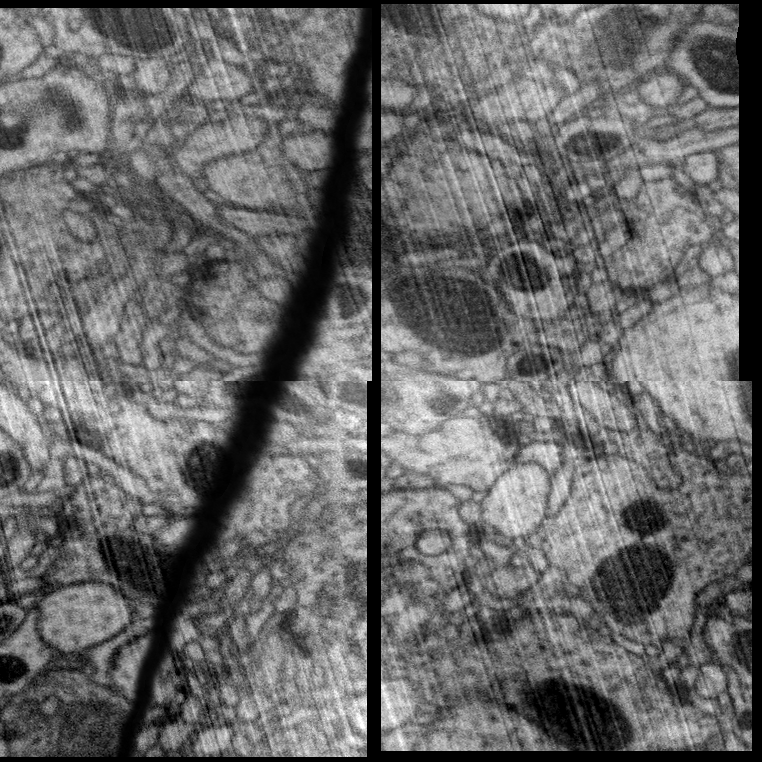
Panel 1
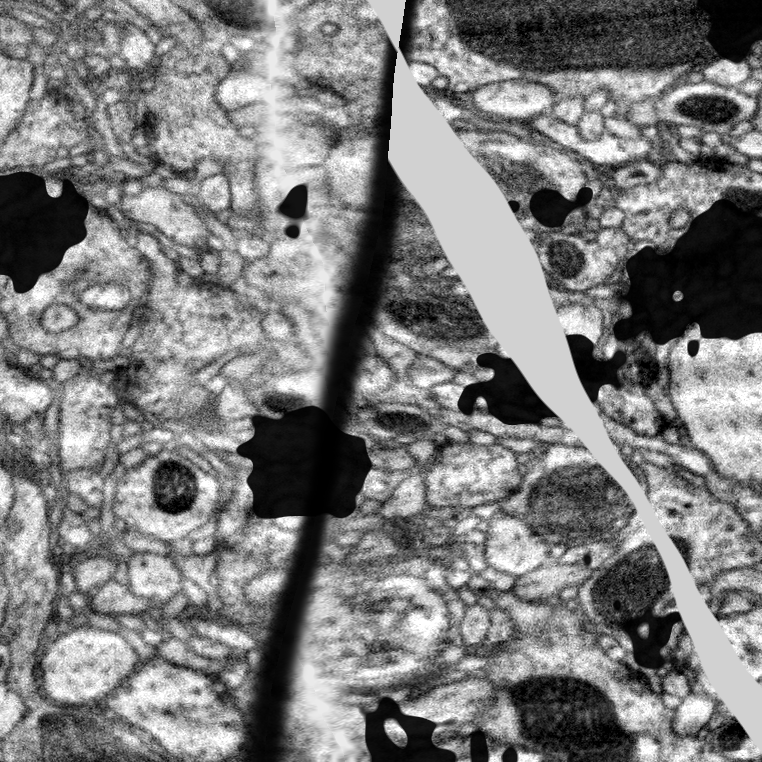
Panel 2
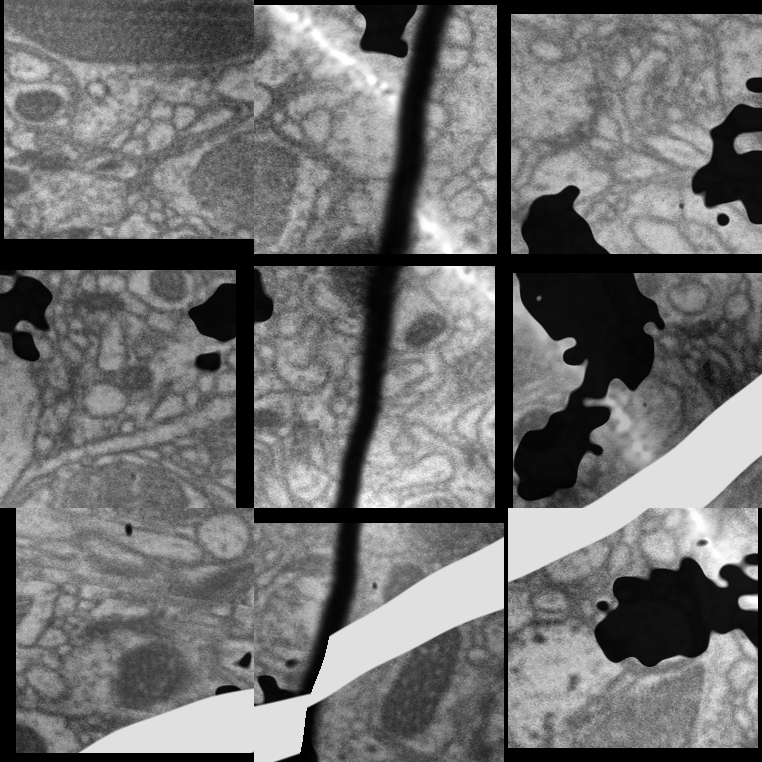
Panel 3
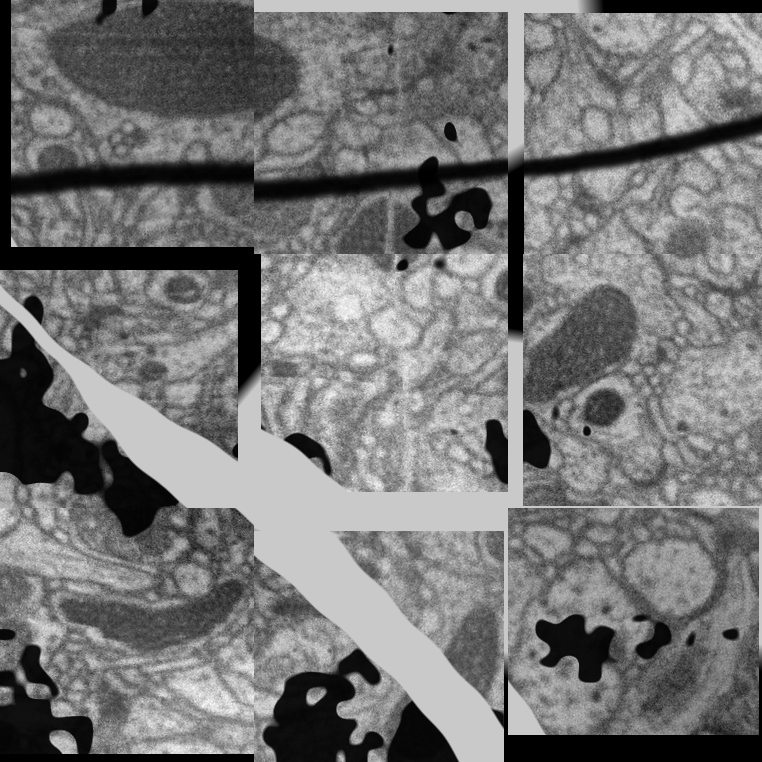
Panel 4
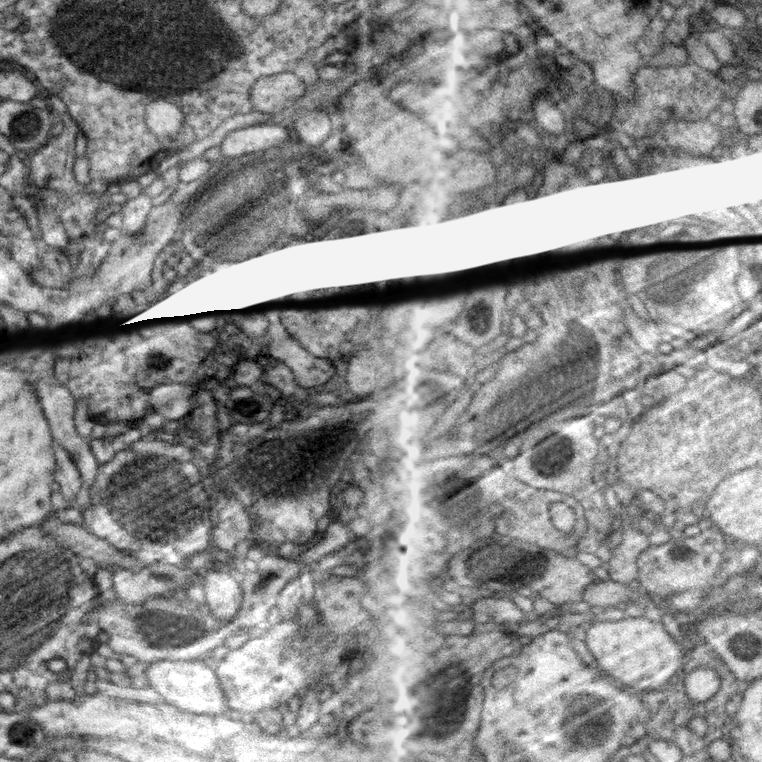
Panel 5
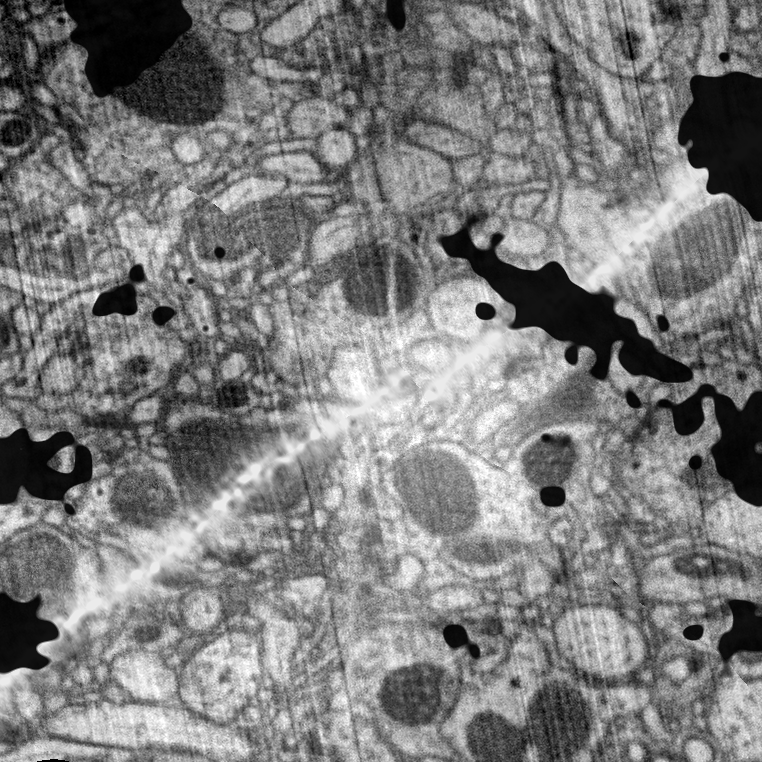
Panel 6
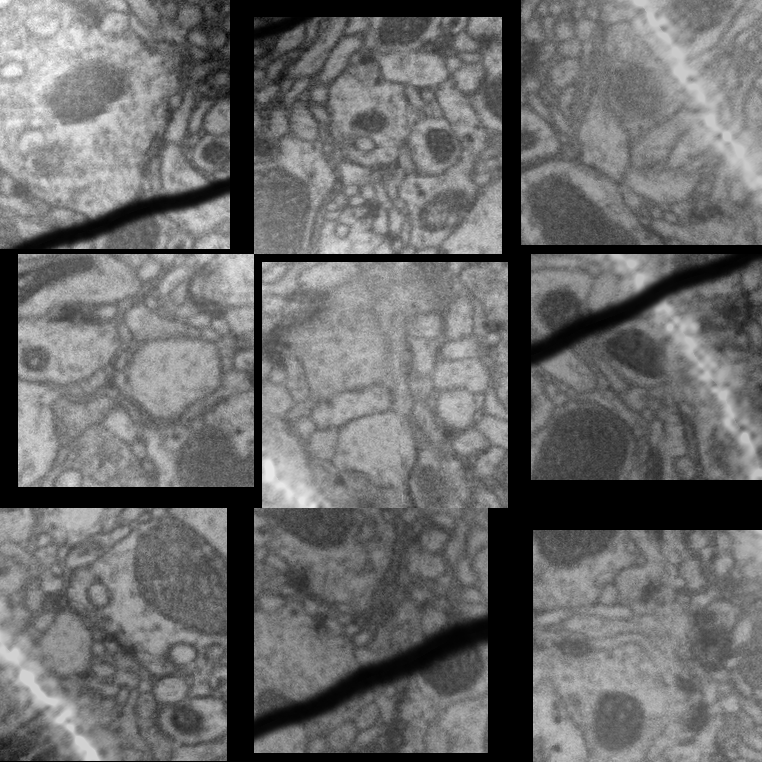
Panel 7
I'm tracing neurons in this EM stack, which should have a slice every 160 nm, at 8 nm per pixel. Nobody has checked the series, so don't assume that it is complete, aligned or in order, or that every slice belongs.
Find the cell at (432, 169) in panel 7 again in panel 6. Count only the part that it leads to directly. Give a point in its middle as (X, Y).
(60, 376)

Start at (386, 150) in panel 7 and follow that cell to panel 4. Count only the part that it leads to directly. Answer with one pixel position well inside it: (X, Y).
(114, 358)

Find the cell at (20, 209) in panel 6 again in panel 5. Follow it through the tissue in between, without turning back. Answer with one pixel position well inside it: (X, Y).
(52, 167)

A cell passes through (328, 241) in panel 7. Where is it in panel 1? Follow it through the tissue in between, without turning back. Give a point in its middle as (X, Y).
(550, 455)

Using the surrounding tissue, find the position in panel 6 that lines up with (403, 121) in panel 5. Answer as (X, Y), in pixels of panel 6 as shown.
(427, 152)

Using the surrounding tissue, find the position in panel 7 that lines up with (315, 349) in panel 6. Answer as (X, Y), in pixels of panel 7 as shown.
(699, 303)

